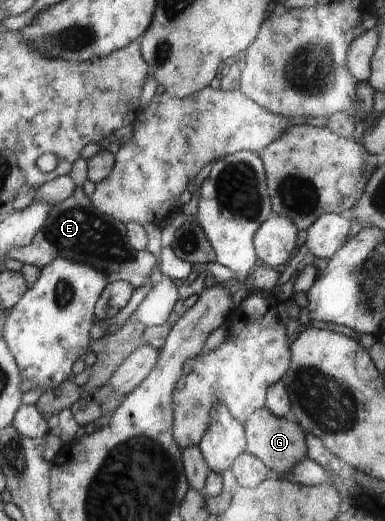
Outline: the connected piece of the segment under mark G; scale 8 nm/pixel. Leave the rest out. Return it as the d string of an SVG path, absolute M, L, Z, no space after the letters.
M265 406L257 410L244 424L244 430L247 432L247 452L257 457L267 467L269 472L284 478L289 475L289 471L294 471L297 463L305 459L307 445L305 445L305 435L299 429L297 423L287 421L284 417L277 417Z

